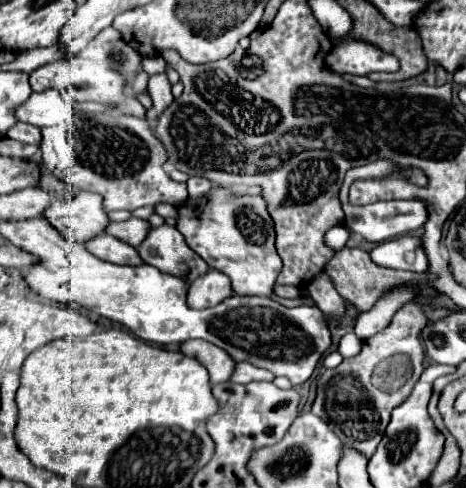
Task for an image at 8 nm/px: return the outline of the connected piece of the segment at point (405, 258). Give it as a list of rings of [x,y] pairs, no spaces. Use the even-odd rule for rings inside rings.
[[[403,235],[381,243],[371,251],[371,259],[381,267],[403,269],[403,271],[427,271],[427,253],[421,247],[421,237]]]

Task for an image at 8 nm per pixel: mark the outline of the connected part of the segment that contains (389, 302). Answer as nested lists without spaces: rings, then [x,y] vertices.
[[[397,287],[397,291],[393,293],[387,293],[383,299],[379,299],[379,303],[367,311],[367,313],[361,313],[359,319],[357,319],[357,325],[355,325],[355,335],[361,339],[361,341],[367,341],[369,337],[373,337],[375,333],[383,331],[393,313],[407,301],[415,299],[417,297],[417,291],[409,289],[409,287]]]

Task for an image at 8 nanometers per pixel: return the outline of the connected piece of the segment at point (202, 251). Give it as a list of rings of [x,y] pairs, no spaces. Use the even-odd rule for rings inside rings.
[[[213,187],[203,199],[195,199],[195,203],[187,199],[187,203],[179,207],[177,227],[187,245],[203,257],[209,267],[223,271],[231,279],[237,295],[273,295],[275,279],[283,263],[275,251],[273,219],[261,195],[233,197],[229,189]]]

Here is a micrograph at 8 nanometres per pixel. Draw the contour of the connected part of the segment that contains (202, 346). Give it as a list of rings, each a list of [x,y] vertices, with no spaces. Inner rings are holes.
[[[191,339],[187,343],[179,345],[181,351],[193,359],[197,359],[201,365],[207,367],[209,375],[211,375],[211,383],[225,383],[229,381],[229,377],[235,371],[235,361],[219,347],[207,343],[207,341],[199,341],[199,339]]]

